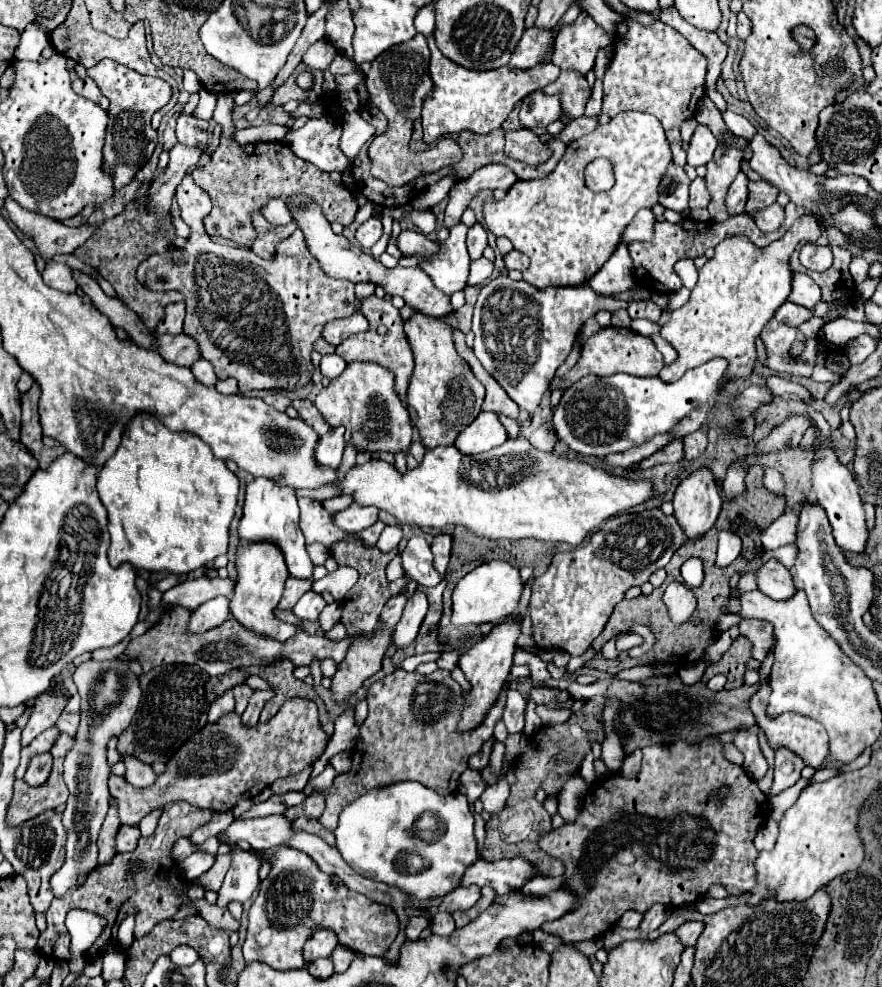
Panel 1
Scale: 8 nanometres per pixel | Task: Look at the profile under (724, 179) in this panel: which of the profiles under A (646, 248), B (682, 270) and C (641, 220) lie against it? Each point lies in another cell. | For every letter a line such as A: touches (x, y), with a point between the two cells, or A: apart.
A: touches (721, 222)
B: apart
C: apart

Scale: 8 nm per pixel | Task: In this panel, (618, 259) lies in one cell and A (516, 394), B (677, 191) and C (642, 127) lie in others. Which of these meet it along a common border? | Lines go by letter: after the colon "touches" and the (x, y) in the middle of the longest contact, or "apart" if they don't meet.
A: touches (597, 292)
B: apart
C: touches (604, 263)

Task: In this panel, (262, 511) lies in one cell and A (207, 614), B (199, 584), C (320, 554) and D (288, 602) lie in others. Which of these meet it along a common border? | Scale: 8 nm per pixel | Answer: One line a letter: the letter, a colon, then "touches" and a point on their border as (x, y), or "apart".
A: apart
B: apart
C: touches (309, 555)
D: touches (300, 577)

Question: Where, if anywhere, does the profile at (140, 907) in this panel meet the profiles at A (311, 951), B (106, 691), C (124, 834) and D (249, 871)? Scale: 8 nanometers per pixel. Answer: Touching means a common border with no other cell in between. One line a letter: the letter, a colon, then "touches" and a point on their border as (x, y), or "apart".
A: apart
B: touches (67, 892)
C: touches (130, 851)
D: touches (226, 873)

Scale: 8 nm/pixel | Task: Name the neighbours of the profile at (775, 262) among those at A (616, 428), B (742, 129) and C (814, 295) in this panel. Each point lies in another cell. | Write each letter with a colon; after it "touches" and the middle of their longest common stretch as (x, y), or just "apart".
A: touches (696, 367)
B: apart
C: touches (792, 286)

